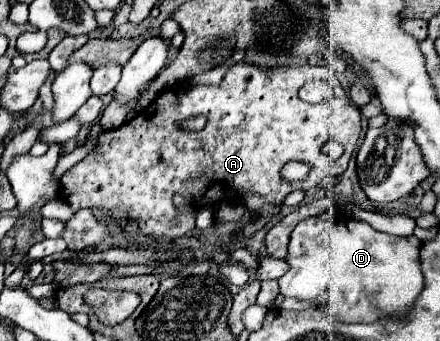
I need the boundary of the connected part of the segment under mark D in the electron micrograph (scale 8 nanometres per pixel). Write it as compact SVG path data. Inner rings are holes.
M309 216L297 222L291 232L289 254L285 258L291 270L279 278L279 288L283 296L309 300L319 308L331 310L333 318L341 322L377 322L381 318L405 318L423 290L419 256L421 242L415 236L391 236L355 218L339 222L323 220L321 216Z

